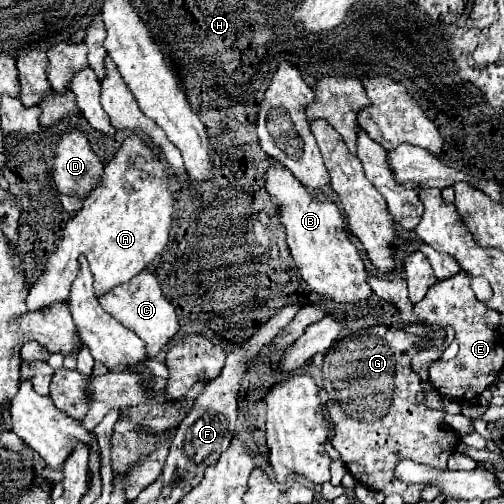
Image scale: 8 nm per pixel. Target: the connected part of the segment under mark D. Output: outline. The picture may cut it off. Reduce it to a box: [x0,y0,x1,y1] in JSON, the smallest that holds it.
[54,128,104,198]

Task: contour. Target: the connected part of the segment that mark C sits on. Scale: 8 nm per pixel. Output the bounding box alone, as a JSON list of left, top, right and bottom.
[98,270,180,358]

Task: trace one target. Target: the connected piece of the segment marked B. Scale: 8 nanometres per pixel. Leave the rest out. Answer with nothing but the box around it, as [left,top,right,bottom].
[264,158,370,304]

